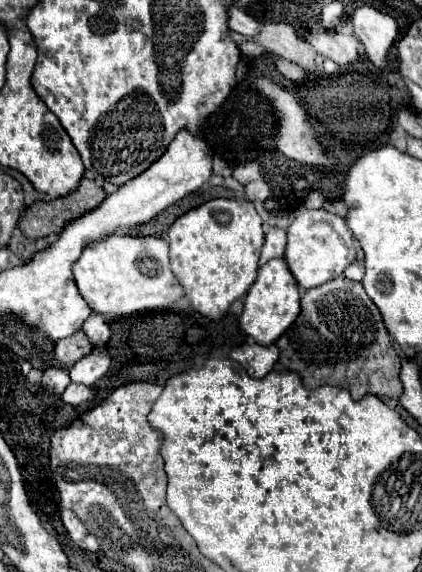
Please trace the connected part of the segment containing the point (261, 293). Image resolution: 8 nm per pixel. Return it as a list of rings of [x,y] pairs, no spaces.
[[[272,258],[258,270],[258,280],[248,290],[244,312],[240,316],[240,328],[250,334],[258,344],[268,346],[278,340],[278,336],[298,318],[300,314],[300,286],[294,282],[294,274],[290,272],[286,260]]]

